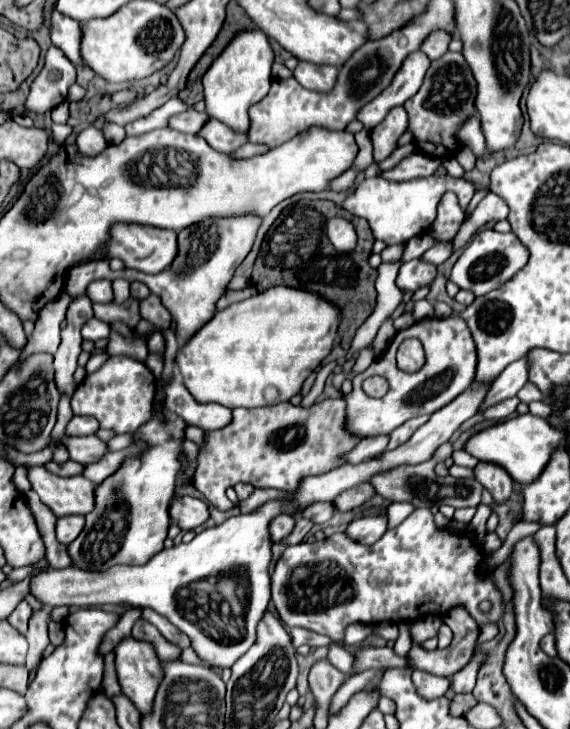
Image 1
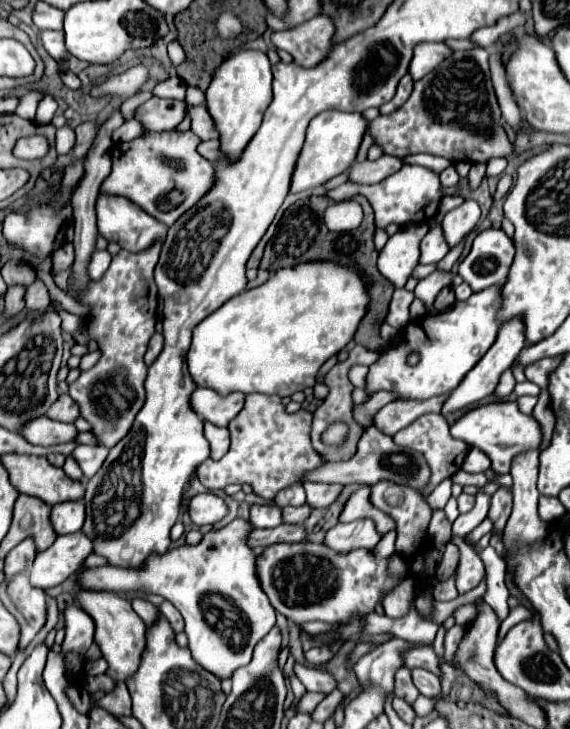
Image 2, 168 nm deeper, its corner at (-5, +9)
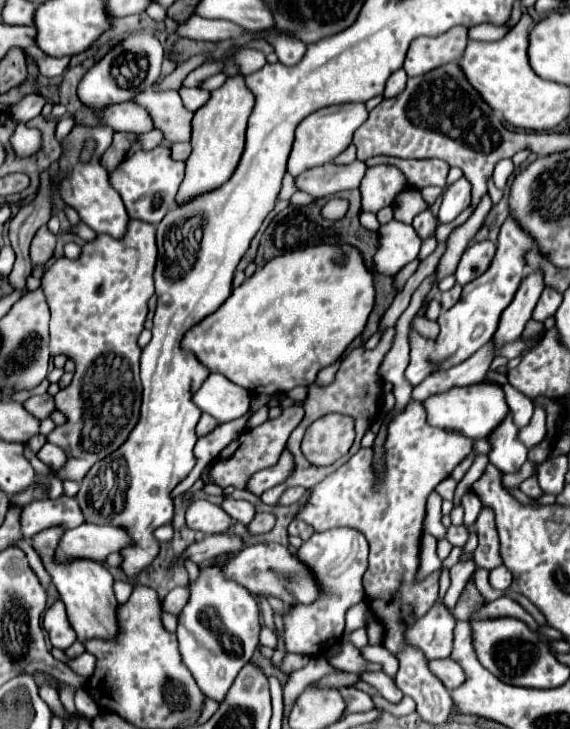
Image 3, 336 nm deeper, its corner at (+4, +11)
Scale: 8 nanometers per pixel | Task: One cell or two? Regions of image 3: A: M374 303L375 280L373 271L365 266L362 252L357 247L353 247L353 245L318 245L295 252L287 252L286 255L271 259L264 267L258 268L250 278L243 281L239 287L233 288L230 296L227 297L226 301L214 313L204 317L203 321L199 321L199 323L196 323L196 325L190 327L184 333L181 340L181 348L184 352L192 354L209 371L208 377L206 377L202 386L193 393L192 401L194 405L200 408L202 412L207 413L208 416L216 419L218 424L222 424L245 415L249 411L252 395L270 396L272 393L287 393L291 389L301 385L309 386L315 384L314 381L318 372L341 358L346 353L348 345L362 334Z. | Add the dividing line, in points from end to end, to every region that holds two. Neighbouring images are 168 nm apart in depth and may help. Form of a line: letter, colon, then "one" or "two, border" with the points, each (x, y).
A: two, border (209, 374), (220, 372), (233, 383), (243, 386), (252, 394)

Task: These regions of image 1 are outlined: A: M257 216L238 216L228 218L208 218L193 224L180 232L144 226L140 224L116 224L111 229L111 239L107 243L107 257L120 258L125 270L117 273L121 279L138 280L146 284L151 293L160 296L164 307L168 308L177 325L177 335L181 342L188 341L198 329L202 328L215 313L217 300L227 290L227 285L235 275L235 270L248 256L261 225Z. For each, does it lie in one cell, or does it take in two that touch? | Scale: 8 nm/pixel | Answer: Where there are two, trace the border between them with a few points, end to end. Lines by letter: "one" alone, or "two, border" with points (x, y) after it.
A: two, border (177, 232), (178, 248), (169, 267), (154, 274), (134, 268), (126, 269)

